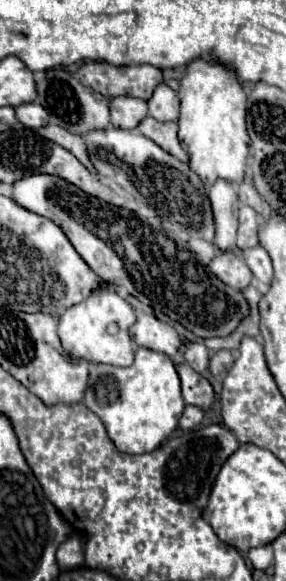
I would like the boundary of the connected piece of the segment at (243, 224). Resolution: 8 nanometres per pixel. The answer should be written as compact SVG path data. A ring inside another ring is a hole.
M242 207L240 209L240 227L238 227L238 249L256 247L258 245L256 231L258 231L256 211L250 207Z

